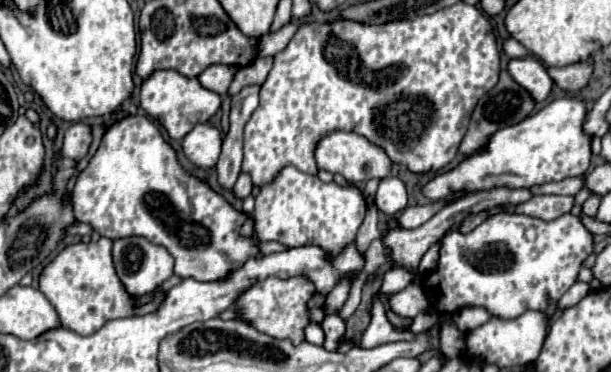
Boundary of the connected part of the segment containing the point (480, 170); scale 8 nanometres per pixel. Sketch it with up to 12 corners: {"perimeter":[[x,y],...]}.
{"perimeter":[[584,102],[500,128],[422,194],[440,202],[582,176]]}

